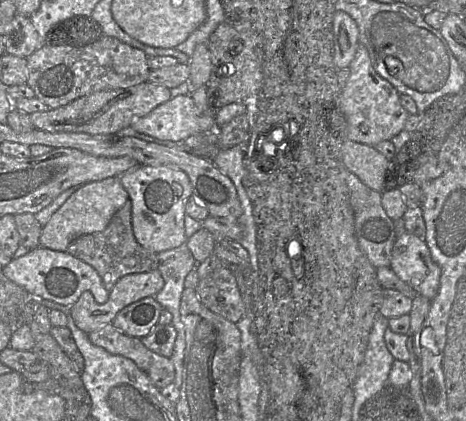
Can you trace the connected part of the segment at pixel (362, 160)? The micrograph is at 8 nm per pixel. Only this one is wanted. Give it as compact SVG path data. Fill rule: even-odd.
M346 139L341 149L346 169L354 173L366 186L382 192L389 160L375 147Z

